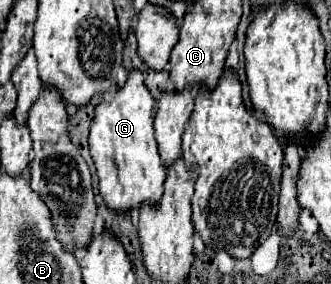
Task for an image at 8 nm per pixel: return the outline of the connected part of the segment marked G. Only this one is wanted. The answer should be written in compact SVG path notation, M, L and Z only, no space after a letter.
M131 69L129 79L93 111L95 117L91 123L89 149L99 175L99 191L107 207L115 211L125 213L133 207L139 207L141 201L157 201L163 195L165 167L153 137L155 111L155 97L149 89L145 89L139 69Z

